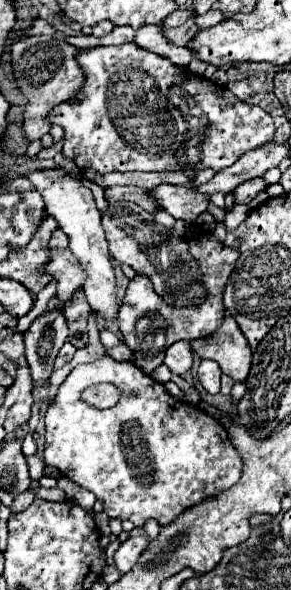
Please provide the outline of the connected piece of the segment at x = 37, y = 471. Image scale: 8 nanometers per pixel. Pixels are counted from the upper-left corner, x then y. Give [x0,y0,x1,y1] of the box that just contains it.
[28,455,44,481]

